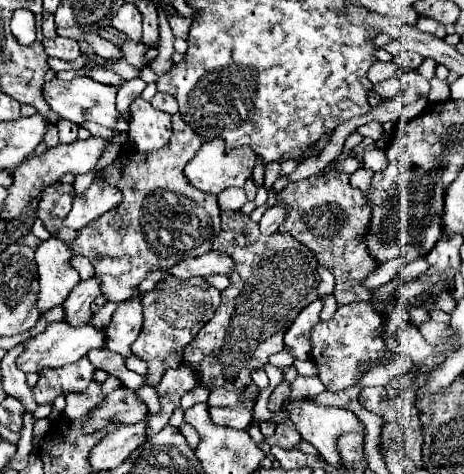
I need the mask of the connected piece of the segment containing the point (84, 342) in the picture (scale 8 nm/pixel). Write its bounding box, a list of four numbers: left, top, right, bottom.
[16,322,105,374]

